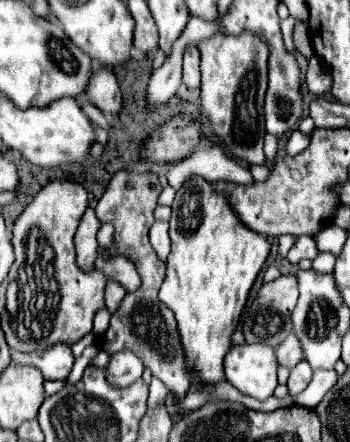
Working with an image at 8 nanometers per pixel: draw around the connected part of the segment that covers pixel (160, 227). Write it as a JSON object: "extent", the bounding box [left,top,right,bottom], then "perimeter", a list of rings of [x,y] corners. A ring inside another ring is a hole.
{"extent":[150,221,170,259],"perimeter":[[[156,221],[150,229],[150,243],[160,259],[166,259],[170,253],[170,237],[168,237],[168,223]]]}

